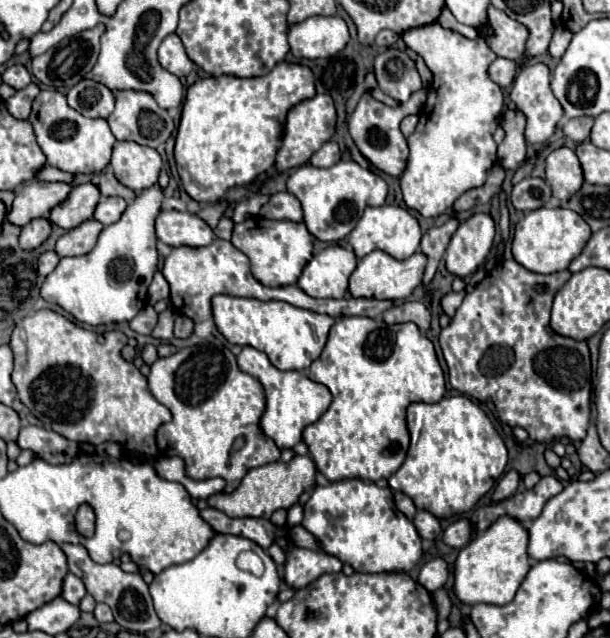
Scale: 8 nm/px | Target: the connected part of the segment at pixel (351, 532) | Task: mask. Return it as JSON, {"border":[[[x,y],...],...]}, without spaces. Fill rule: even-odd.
{"border":[[[350,478],[340,482],[330,482],[326,486],[316,486],[310,500],[304,504],[302,526],[316,538],[318,548],[326,554],[340,558],[350,564],[354,572],[410,572],[422,560],[422,538],[414,524],[396,508],[392,490],[376,482]]]}

